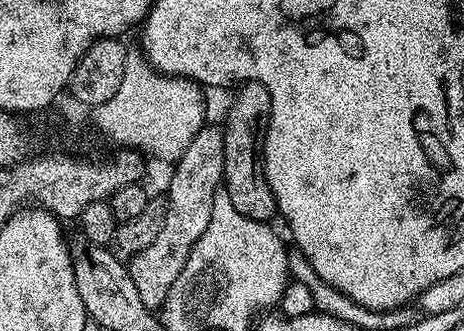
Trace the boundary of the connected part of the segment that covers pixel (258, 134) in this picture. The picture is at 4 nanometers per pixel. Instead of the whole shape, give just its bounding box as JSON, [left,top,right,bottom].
[221,80,278,223]

